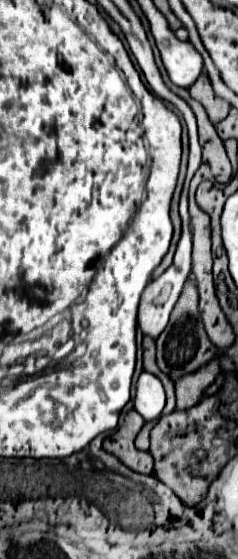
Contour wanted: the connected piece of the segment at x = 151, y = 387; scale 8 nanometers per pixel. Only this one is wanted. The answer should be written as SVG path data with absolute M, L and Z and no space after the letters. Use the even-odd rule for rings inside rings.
M143 371L135 388L135 410L149 422L161 416L165 408L165 390L161 381L153 374Z

